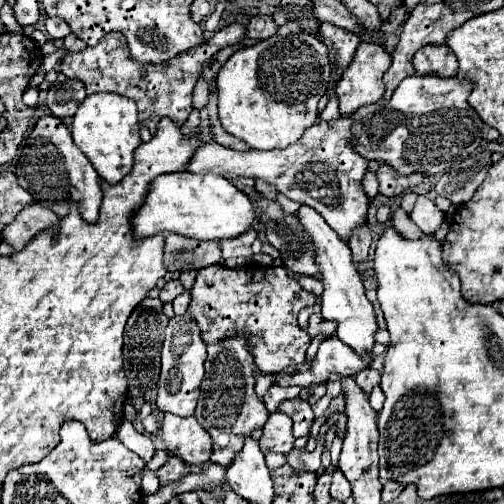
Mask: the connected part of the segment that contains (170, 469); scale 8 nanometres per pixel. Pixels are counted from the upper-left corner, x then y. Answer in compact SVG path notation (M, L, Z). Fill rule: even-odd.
M170 456L170 460L156 472L158 478L160 478L160 484L166 484L166 482L172 482L172 480L180 480L182 476L188 474L188 466L176 458L176 456Z

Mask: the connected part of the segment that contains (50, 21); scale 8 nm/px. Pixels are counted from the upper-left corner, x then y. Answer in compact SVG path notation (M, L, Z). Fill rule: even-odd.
M46 18L44 26L46 26L46 34L48 34L50 40L62 40L62 38L66 38L70 34L68 24L64 20L60 20L60 18Z

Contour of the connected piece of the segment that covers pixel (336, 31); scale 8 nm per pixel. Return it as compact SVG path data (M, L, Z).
M322 22L320 24L320 32L322 32L324 38L330 38L334 42L334 46L336 46L336 52L338 52L336 54L336 58L338 58L336 76L340 78L342 72L346 70L346 66L350 64L358 44L360 44L360 36L356 36L352 32L346 32L344 28L338 28L338 26L330 24L330 22Z

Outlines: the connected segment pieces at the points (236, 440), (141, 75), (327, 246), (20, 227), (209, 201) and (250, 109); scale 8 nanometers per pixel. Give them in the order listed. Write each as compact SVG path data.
M232 334L216 344L208 344L208 360L206 362L206 376L202 384L202 394L196 406L196 420L204 426L204 430L214 440L214 452L210 462L228 468L232 464L236 452L244 446L244 436L250 436L254 430L262 428L270 416L264 402L254 392L254 372L258 370L252 352L248 348L246 334Z
M230 24L216 32L210 42L204 42L198 48L192 48L184 52L182 56L176 56L174 60L166 64L140 64L132 60L128 52L126 38L120 32L106 34L96 46L86 48L84 52L68 52L62 58L60 72L66 78L76 78L86 84L88 94L94 92L116 92L120 96L132 98L138 104L138 122L140 126L148 128L150 134L156 134L158 120L170 118L176 126L184 124L192 110L192 90L196 86L196 80L200 78L202 66L214 56L220 48L226 48L230 44L236 44L240 38L244 38L244 26Z
M300 206L298 210L298 218L302 222L302 226L306 228L306 232L310 234L316 250L316 264L322 270L322 284L324 284L324 294L322 294L322 316L326 320L334 320L338 322L338 330L336 336L348 344L350 348L354 348L358 354L362 352L372 352L374 346L374 334L378 330L376 324L376 316L374 316L374 308L368 302L368 298L364 296L364 286L360 280L360 274L356 272L354 264L352 264L352 252L348 248L346 242L342 242L338 238L338 234L326 224L326 220L312 210L310 206Z
M34 202L26 206L10 226L4 228L4 242L10 244L14 250L20 250L24 248L24 244L28 244L28 240L36 238L40 232L48 228L56 228L56 224L58 216L42 204Z
M162 174L152 180L144 204L132 216L132 232L138 238L174 232L198 240L224 240L236 238L246 232L254 222L254 204L234 184L218 174Z
M298 32L290 36L270 36L254 46L236 50L228 62L220 68L216 86L218 86L218 116L222 128L234 138L244 140L254 150L274 150L286 148L296 142L306 128L316 124L318 102L328 90L330 82L330 62L326 46L312 36L310 32Z

